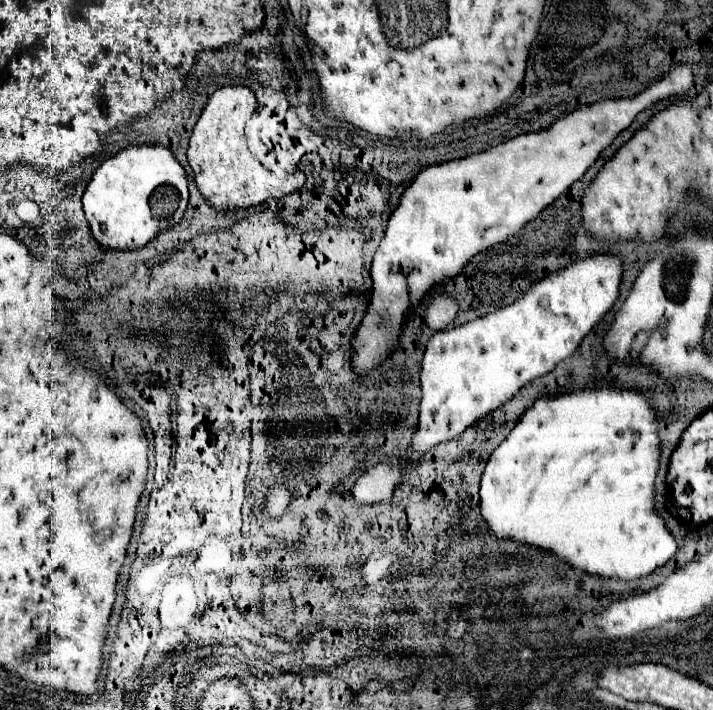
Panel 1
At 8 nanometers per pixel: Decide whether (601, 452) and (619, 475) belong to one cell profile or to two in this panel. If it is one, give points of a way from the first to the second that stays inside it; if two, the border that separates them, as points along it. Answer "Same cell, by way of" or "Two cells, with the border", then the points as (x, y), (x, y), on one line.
Same cell, by way of (609, 464)

